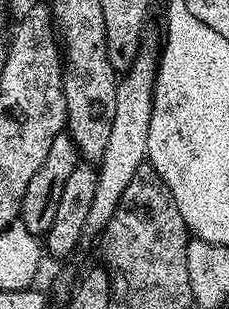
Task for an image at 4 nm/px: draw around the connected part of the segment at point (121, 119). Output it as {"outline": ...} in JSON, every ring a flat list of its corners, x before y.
{"outline":[[144,48,130,69,118,78,116,118,113,119,113,132,109,135,109,147,97,163,99,170,97,195,93,195,93,208,89,211,89,219,85,219,84,238,98,238,102,234,113,211,117,211,117,203,125,187,129,187,129,179,133,179,133,175,137,175,137,171,147,161,149,123,153,115,155,98,155,71,158,67,156,50]]}

